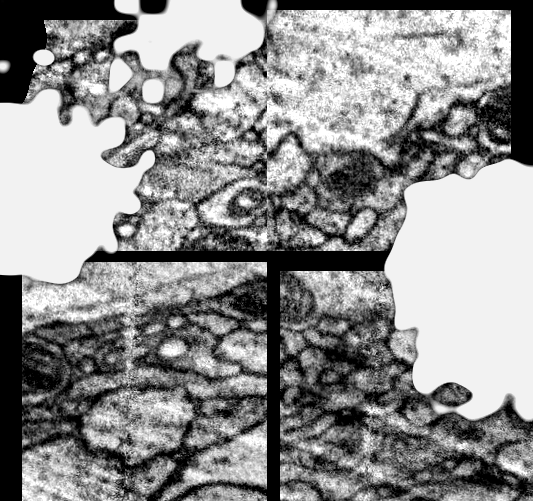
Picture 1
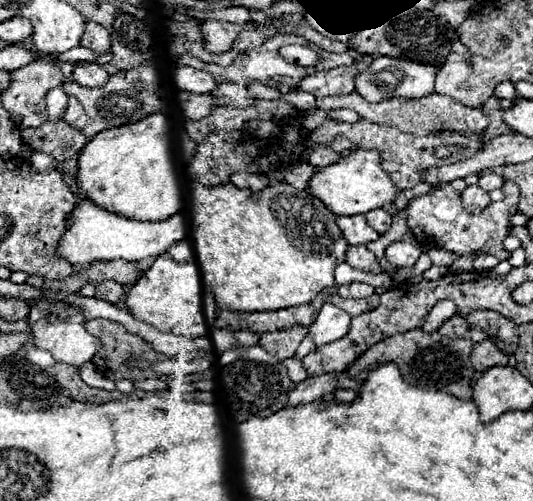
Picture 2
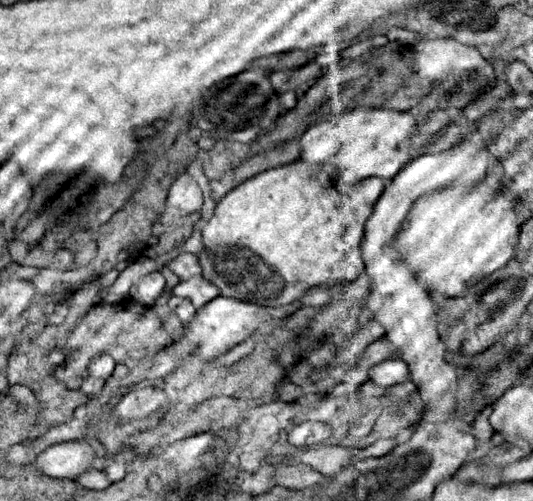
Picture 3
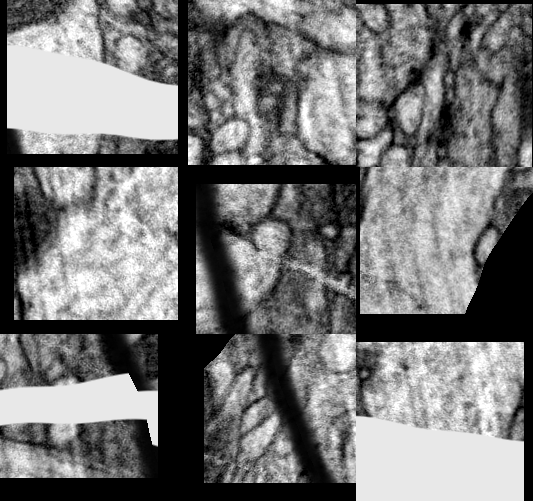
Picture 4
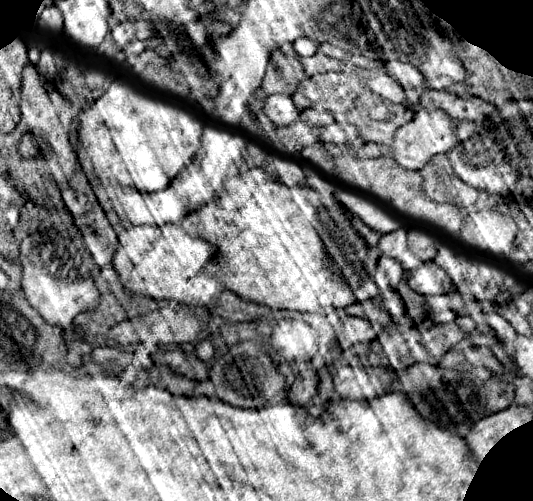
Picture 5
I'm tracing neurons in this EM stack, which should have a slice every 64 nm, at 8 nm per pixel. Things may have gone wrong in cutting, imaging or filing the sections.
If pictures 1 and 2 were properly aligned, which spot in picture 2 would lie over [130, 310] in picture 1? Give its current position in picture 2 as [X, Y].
[174, 406]

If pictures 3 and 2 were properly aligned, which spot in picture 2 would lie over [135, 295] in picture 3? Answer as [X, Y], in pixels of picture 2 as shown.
[416, 247]

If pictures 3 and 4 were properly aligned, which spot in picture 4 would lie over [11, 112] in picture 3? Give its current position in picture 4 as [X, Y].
[133, 243]

